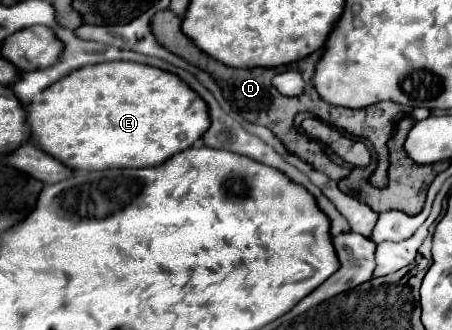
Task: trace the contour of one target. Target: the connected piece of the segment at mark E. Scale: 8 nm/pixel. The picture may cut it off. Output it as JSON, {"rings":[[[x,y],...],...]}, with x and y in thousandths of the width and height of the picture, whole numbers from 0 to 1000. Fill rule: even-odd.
{"rings":[[[228,188],[228,194],[175,206],[157,218],[153,230],[135,236],[131,248],[122,248],[117,261],[108,261],[104,273],[95,273],[91,285],[82,285],[69,321],[60,321],[60,370],[64,370],[73,418],[91,436],[91,448],[117,467],[139,497],[157,503],[162,515],[241,515],[241,509],[325,509],[325,503],[361,497],[369,479],[378,479],[396,455],[414,455],[436,424],[445,424],[458,382],[467,382],[467,352],[458,352],[458,309],[440,285],[431,285],[431,273],[418,267],[392,224],[365,218],[356,206],[334,206],[325,194],[299,194],[299,188]]]}

